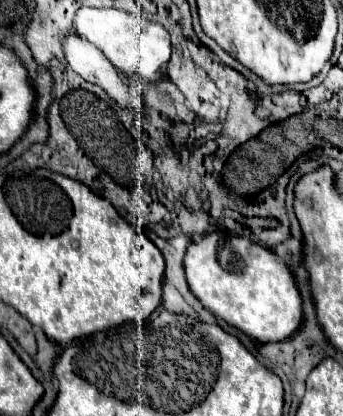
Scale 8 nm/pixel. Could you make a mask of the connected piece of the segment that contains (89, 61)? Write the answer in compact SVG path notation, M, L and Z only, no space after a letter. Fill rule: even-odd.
M67 34L63 36L63 54L75 74L91 84L101 86L121 108L135 108L137 112L143 110L141 92L131 94L117 68L93 44L77 34Z

